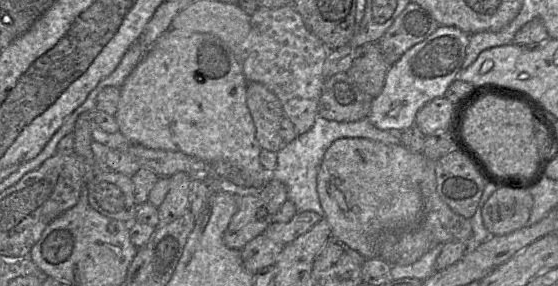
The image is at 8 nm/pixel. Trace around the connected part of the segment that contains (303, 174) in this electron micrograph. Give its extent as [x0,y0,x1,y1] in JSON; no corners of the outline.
[272,115,401,216]

